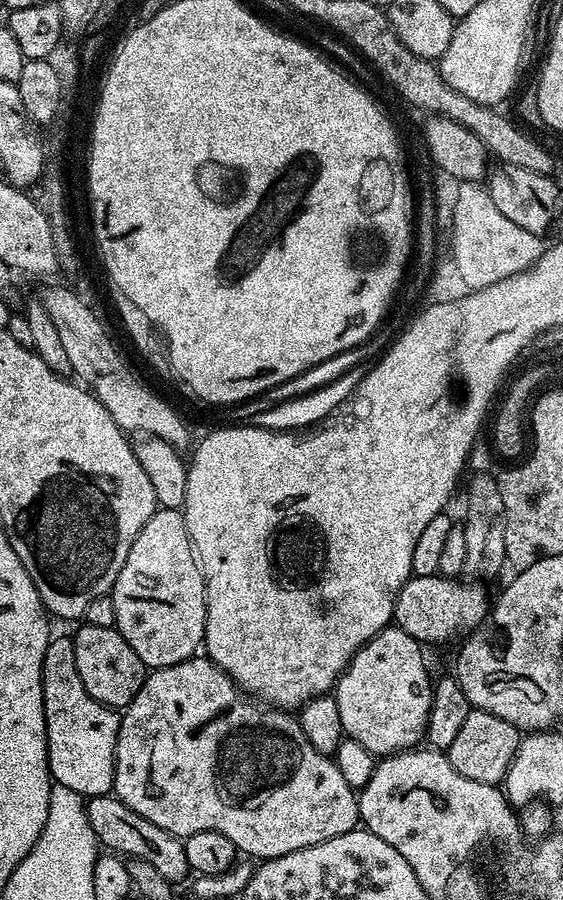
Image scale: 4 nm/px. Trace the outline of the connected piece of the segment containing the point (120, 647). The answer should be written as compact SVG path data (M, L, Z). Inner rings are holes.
M81 623L76 636L71 637L74 646L74 663L78 666L78 674L82 677L82 686L86 686L86 694L108 708L123 710L142 690L146 669L142 658L134 654L130 642L122 638L119 630L106 626L90 626Z

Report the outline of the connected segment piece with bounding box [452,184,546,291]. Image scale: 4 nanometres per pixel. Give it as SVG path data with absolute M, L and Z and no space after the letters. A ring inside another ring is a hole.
M462 184L457 188L452 220L458 229L464 229L464 237L458 242L458 248L464 251L458 278L467 285L467 289L484 289L536 264L546 247L541 235L529 232L503 216L483 185Z

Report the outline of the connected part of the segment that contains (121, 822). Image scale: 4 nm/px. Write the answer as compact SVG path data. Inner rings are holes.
M114 794L87 797L86 818L90 818L90 826L94 829L97 841L103 847L104 844L108 847L105 849L128 858L150 862L150 866L162 873L162 878L173 882L179 882L184 875L189 875L183 839L162 830L162 826L154 826L154 822L146 822L142 814L134 814L134 810L123 804Z

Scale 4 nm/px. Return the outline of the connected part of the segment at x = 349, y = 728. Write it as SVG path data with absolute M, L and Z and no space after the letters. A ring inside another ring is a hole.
M389 626L370 638L354 654L336 682L334 695L338 702L338 714L342 714L345 737L362 742L377 758L393 756L396 752L415 749L419 740L425 739L428 730L428 715L432 709L433 681L428 681L428 664L424 661L425 649L419 640L410 638L402 629Z

